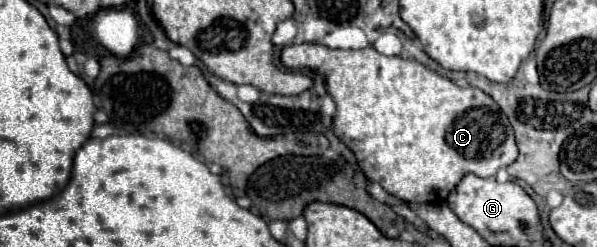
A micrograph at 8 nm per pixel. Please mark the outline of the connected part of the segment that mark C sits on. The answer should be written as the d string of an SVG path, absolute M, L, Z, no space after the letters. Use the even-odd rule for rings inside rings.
M302 43L302 45L288 45L282 49L282 55L280 55L280 61L284 67L288 69L314 69L318 73L324 75L326 79L326 89L330 93L330 97L334 99L336 103L336 115L332 119L332 125L334 125L334 135L352 149L362 173L366 175L366 179L370 181L376 181L380 183L390 195L402 199L402 201L414 201L414 203L442 203L446 201L446 195L460 183L460 179L466 175L466 173L474 173L478 177L492 177L496 175L496 171L500 167L508 167L516 161L518 157L518 147L514 143L514 131L506 119L506 115L502 113L502 109L494 103L494 99L490 95L486 95L484 91L476 89L476 87L458 87L456 83L452 83L450 79L446 77L440 77L438 73L426 69L424 65L420 65L418 61L414 59L402 59L402 57L386 57L382 53L378 53L372 45L370 47L364 47L364 49L358 49L358 51L344 51L344 49L330 49L330 47L324 47L324 45L318 45L318 43Z

